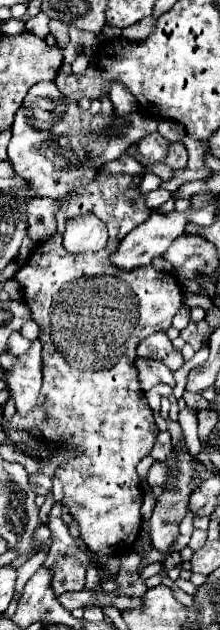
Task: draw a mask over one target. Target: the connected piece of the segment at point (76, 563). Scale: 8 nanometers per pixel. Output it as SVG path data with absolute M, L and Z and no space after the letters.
M49 518L47 526L51 530L51 552L45 560L45 566L53 566L55 570L55 594L81 590L85 586L85 572L89 564L93 564L91 552L77 548L75 540L69 534L69 528L61 518Z

